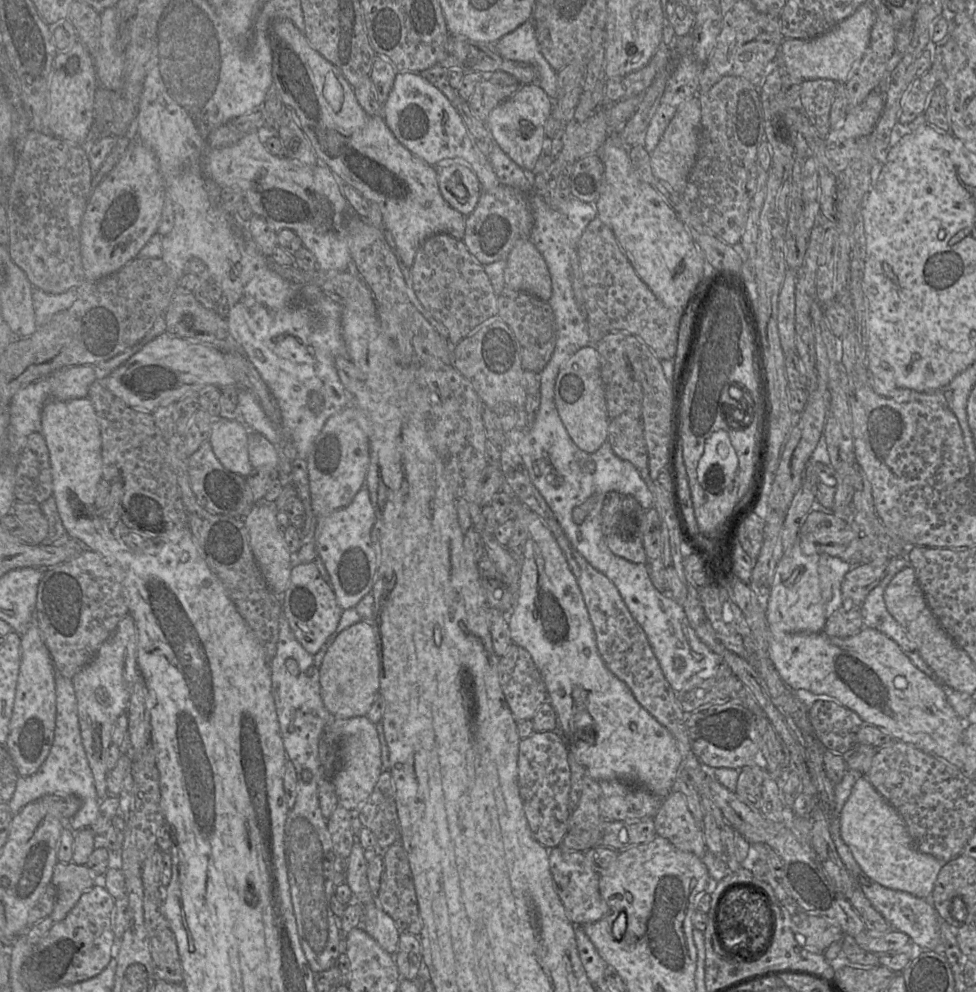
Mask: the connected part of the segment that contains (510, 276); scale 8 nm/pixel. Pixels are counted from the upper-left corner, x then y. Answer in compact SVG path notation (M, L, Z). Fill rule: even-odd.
M529 238L519 240L508 254L504 282L507 288L528 292L543 301L551 298L546 262Z

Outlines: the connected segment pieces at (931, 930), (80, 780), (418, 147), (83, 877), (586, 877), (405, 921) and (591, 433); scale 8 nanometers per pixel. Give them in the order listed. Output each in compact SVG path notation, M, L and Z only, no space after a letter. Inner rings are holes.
M847 769L842 780L834 785L835 806L829 813L828 827L831 834L832 841L835 845L837 854L841 858L847 870L859 883L863 893L870 901L871 905L877 910L891 925L892 929L907 934L912 943L920 950L930 950L935 952L942 952L941 943L941 919L937 910L926 899L916 897L910 893L892 890L881 886L872 881L865 875L858 863L855 861L851 850L841 838L840 834L840 814L848 797L851 794L852 788L856 780L861 775L860 773Z
M55 670L56 690L56 724L54 740L50 752L39 770L31 776L19 776L14 794L9 801L13 815L17 814L27 804L47 795L75 795L82 801L79 811L65 821L72 830L89 828L95 821L101 799L98 798L94 778L90 769L78 722L77 703L72 679L63 677Z
M398 72L393 87L383 105L385 123L409 151L436 167L445 158L462 158L476 174L482 190L491 190L500 182L489 158L474 144L468 130L448 98L420 73Z
M58 861L53 870L51 883L57 889L57 898L49 917L56 923L67 916L82 893L94 886L96 878L85 864Z
M556 846L549 850L549 867L569 920L574 925L585 925L603 918L609 907L599 892L600 875L595 872L585 859L584 852Z
M400 842L389 846L382 853L384 870L380 888L376 895L376 903L388 914L396 924L400 933L420 936L423 922L420 916L418 901L407 854Z
M594 344L578 350L560 369L555 383L558 414L573 442L584 452L596 452L608 439L608 415L600 356Z

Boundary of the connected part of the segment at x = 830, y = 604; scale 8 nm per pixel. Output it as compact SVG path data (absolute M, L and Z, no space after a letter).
M798 541L783 553L775 569L765 616L772 632L817 633L826 619L842 606L840 586L851 564L826 554L805 555Z

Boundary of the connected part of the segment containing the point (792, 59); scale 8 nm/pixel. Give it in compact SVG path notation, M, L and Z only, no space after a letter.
M863 3L850 16L820 36L808 40L784 39L779 49L782 66L787 74L803 80L827 78L846 83L869 45L876 17L869 3Z

